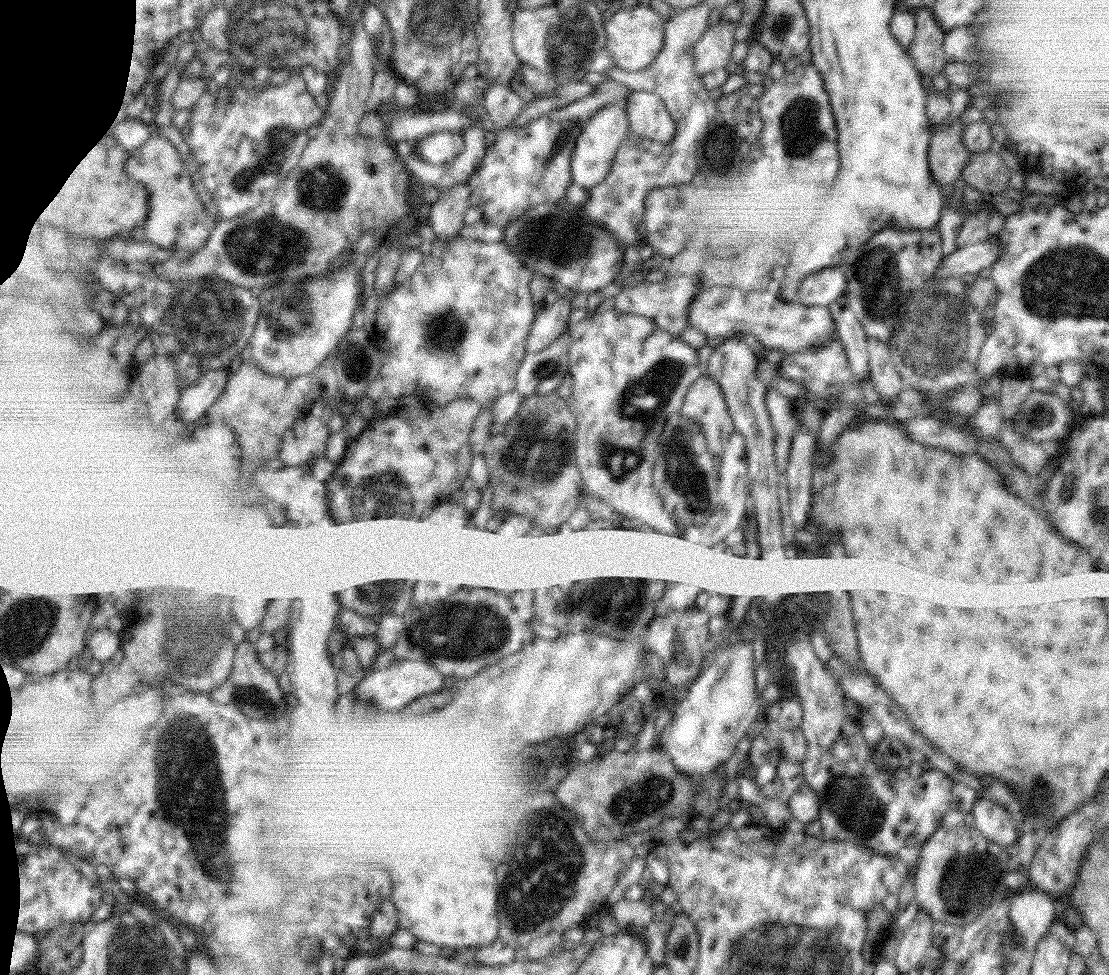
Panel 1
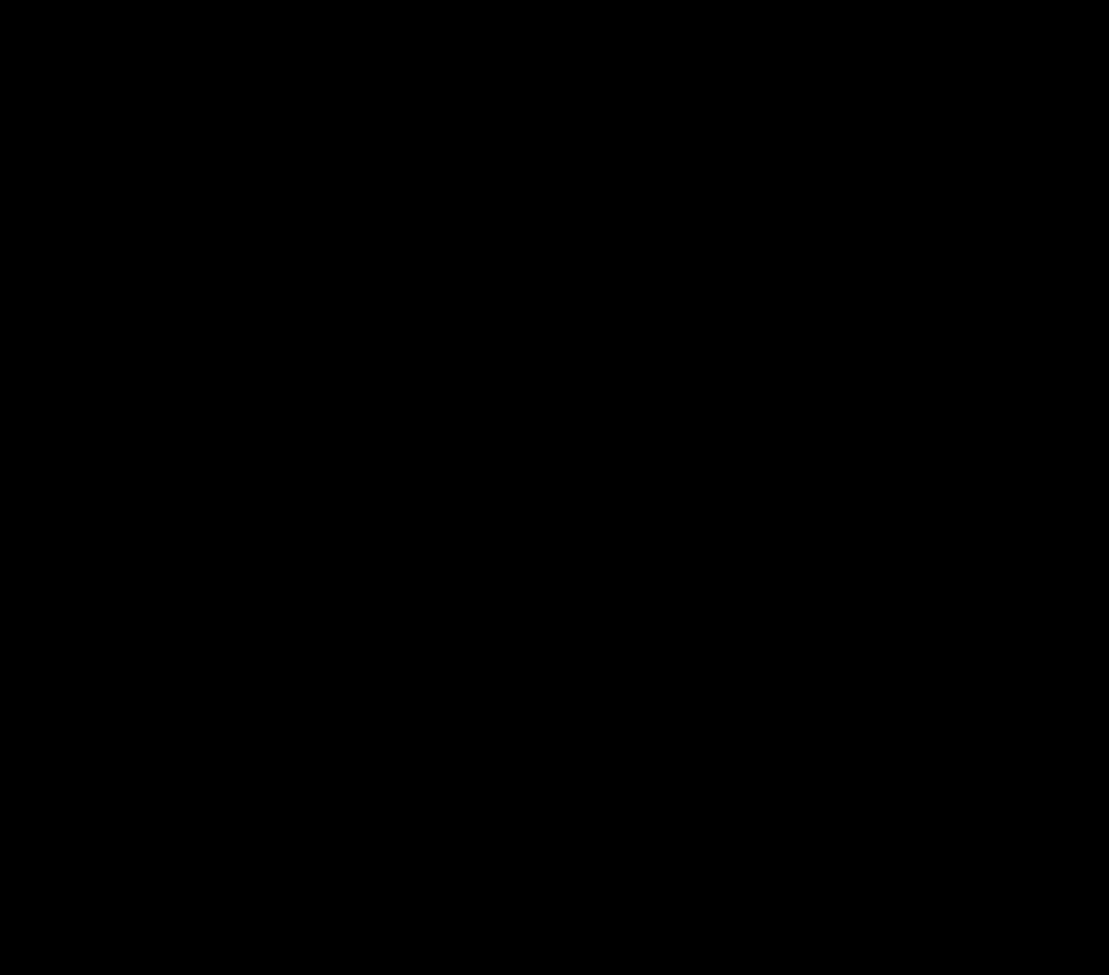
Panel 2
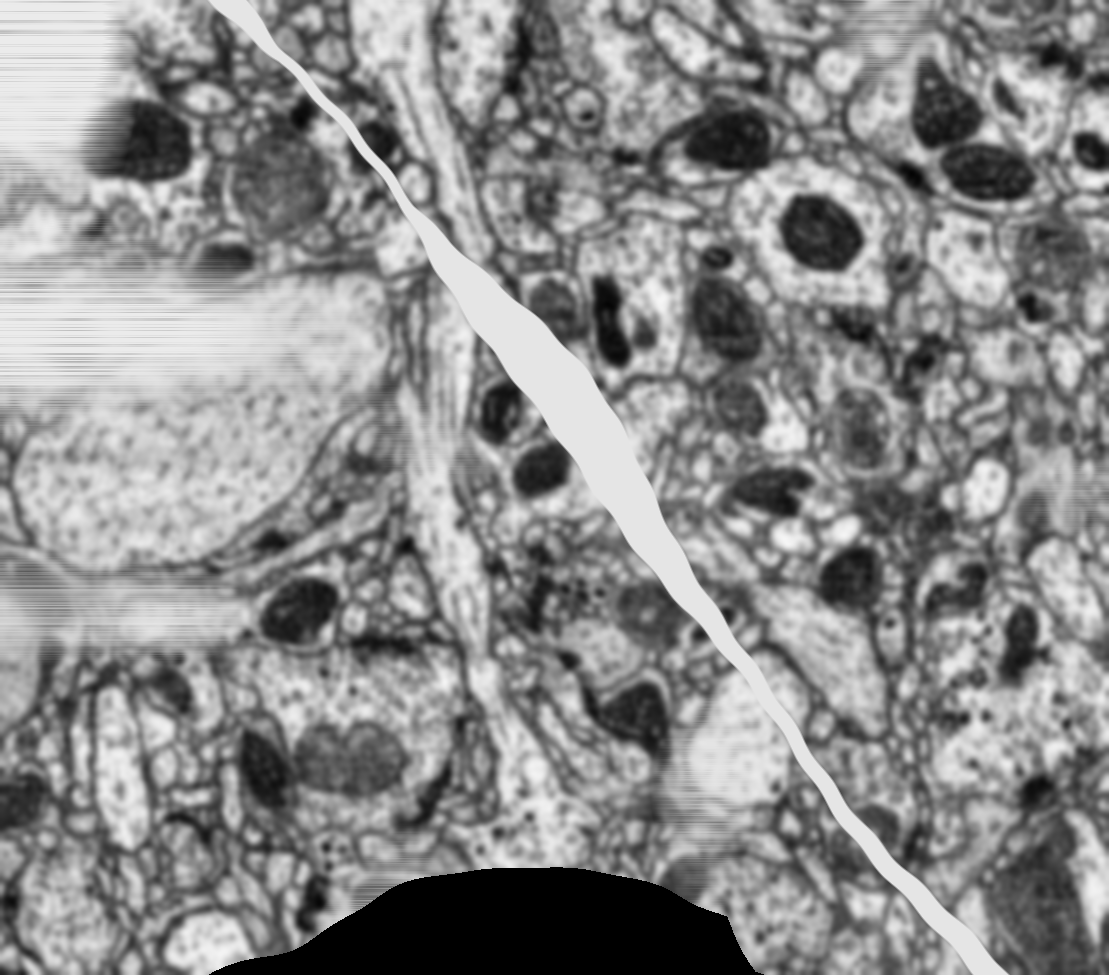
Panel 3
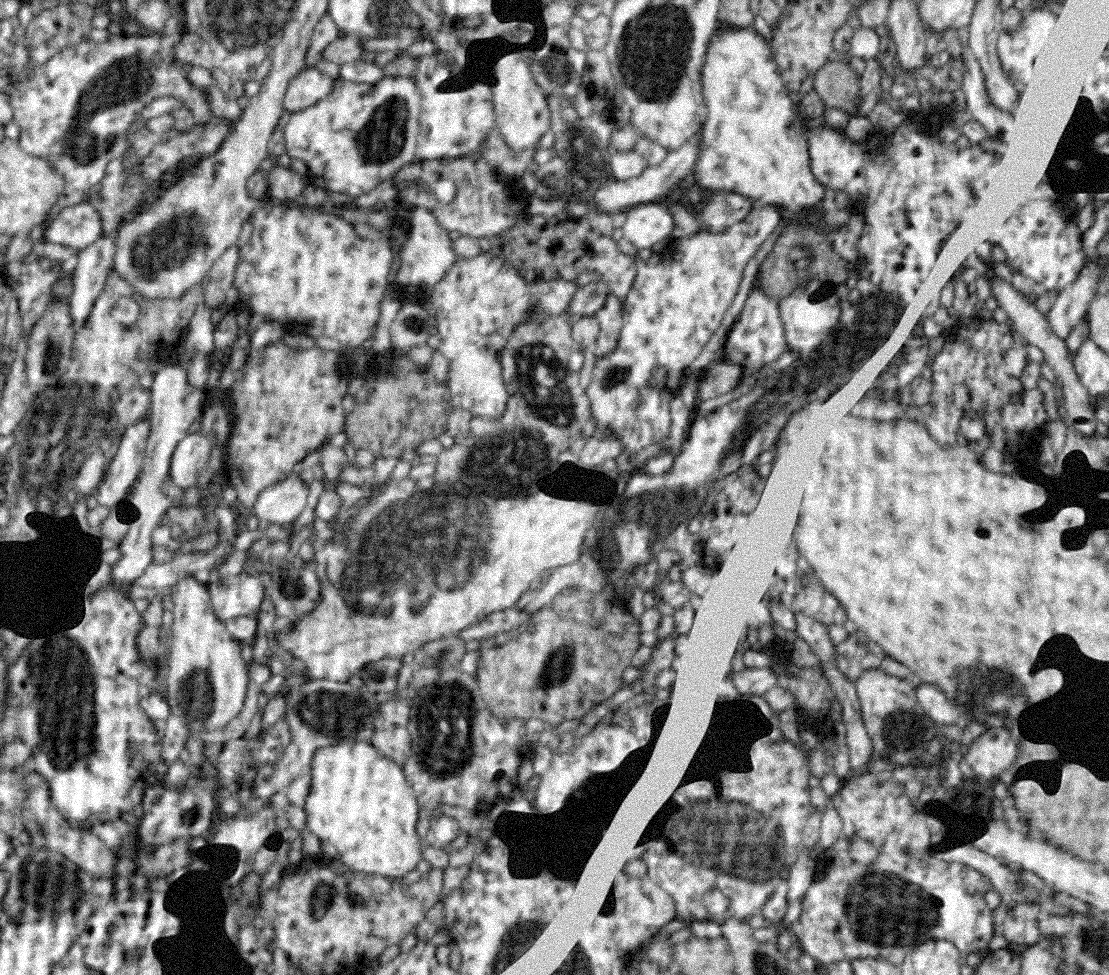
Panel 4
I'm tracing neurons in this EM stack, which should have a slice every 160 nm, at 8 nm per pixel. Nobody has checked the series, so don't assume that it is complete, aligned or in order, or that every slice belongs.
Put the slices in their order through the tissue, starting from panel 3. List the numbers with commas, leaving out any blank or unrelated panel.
3, 1, 4

